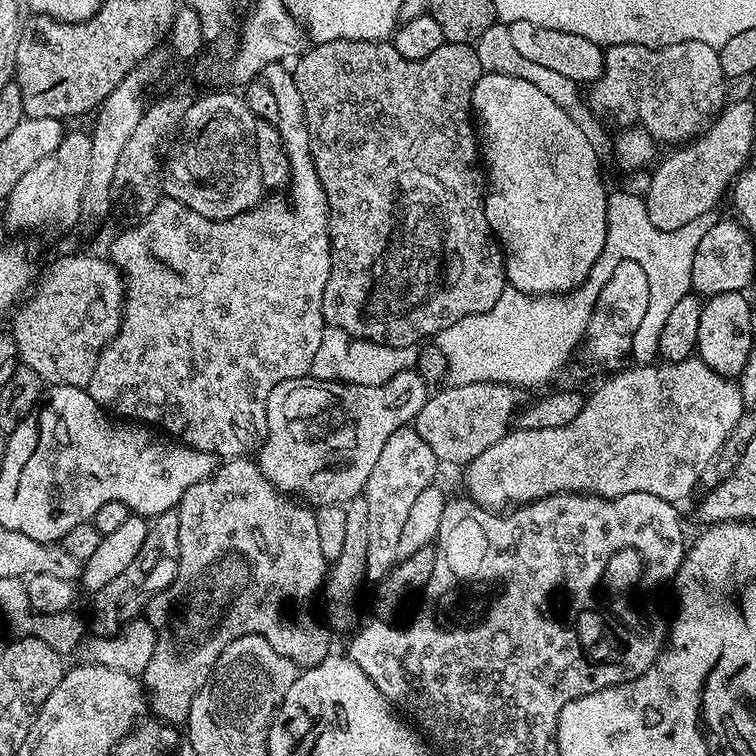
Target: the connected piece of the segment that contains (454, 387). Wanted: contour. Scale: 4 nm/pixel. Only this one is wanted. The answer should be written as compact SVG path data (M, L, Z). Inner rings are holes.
M452 384L441 392L433 391L428 401L418 410L414 427L418 438L430 446L437 461L444 464L466 466L482 450L490 450L513 427L514 417L522 407L521 389L513 384Z

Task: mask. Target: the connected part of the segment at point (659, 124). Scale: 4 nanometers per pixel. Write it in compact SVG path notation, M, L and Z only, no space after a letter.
M678 42L665 48L609 44L604 48L604 73L590 88L590 104L597 113L613 112L614 115L625 116L628 119L626 121L645 128L657 145L680 146L691 141L721 111L726 102L724 84L726 85L726 78L722 74L720 53L706 42Z

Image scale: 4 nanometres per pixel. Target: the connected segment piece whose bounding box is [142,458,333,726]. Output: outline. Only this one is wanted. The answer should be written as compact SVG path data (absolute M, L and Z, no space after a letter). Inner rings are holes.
M228 458L217 467L211 476L207 476L202 482L190 486L186 494L182 494L180 503L175 509L178 514L178 546L180 547L180 557L176 567L176 577L170 587L161 592L151 605L150 623L152 629L156 631L156 645L154 646L154 658L150 658L150 666L142 674L142 683L146 689L146 704L151 715L155 719L173 726L187 725L190 706L194 698L202 690L202 686L212 677L214 666L222 654L222 650L230 642L234 642L243 636L261 636L278 650L286 658L290 658L301 669L313 668L315 664L321 664L325 658L333 651L332 640L329 629L325 627L319 619L308 613L308 599L312 595L317 595L318 589L326 579L326 561L322 554L322 546L318 543L318 526L315 511L303 503L297 502L293 497L279 492L262 474L257 461L252 458Z

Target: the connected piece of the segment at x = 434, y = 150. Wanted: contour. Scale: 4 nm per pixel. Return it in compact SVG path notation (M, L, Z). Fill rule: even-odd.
M328 40L324 44L309 47L295 61L294 75L298 82L298 94L302 94L302 106L306 110L314 170L318 172L318 182L322 182L328 203L332 265L330 278L326 278L326 290L322 294L325 325L346 330L346 334L359 340L369 340L391 348L411 349L412 344L431 341L442 330L454 326L454 322L462 322L462 318L490 310L490 306L502 298L506 277L504 254L492 235L484 213L486 176L482 171L482 157L472 115L472 91L482 75L475 47L445 42L438 46L438 50L434 50L434 54L430 54L430 58L411 60L402 58L402 54L398 54L390 42L382 40Z

